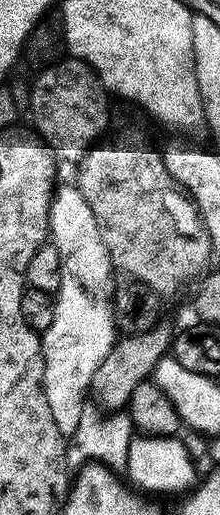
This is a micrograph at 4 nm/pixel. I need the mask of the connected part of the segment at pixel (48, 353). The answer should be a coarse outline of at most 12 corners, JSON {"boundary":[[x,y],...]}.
{"boundary":[[61,184],[48,212],[58,307],[44,390],[74,433],[118,340],[114,266],[94,211]]}

